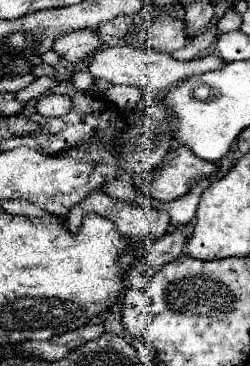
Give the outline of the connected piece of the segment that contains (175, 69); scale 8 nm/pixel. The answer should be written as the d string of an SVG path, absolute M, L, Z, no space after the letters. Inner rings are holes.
M137 47L97 49L87 63L87 71L95 79L105 79L113 85L137 85L145 91L167 91L175 87L181 79L199 75L203 71L213 71L219 67L223 67L223 59L219 59L217 55L205 55L201 59L191 61L177 61L171 55L157 55L155 51L139 51Z

